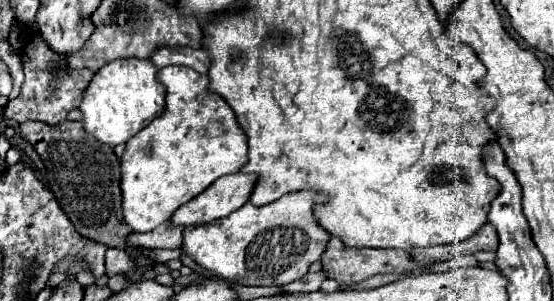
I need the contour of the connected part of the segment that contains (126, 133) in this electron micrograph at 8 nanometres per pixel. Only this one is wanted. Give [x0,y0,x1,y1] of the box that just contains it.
[79,58,165,146]

